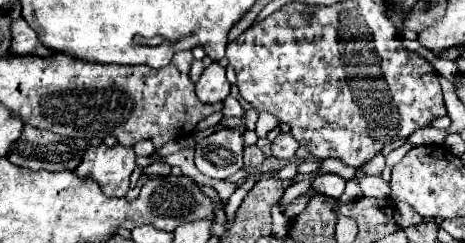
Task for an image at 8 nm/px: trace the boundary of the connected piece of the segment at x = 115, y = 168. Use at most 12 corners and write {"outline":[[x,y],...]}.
{"outline":[[88,145],[76,175],[108,197],[126,197],[136,167],[132,147]]}

